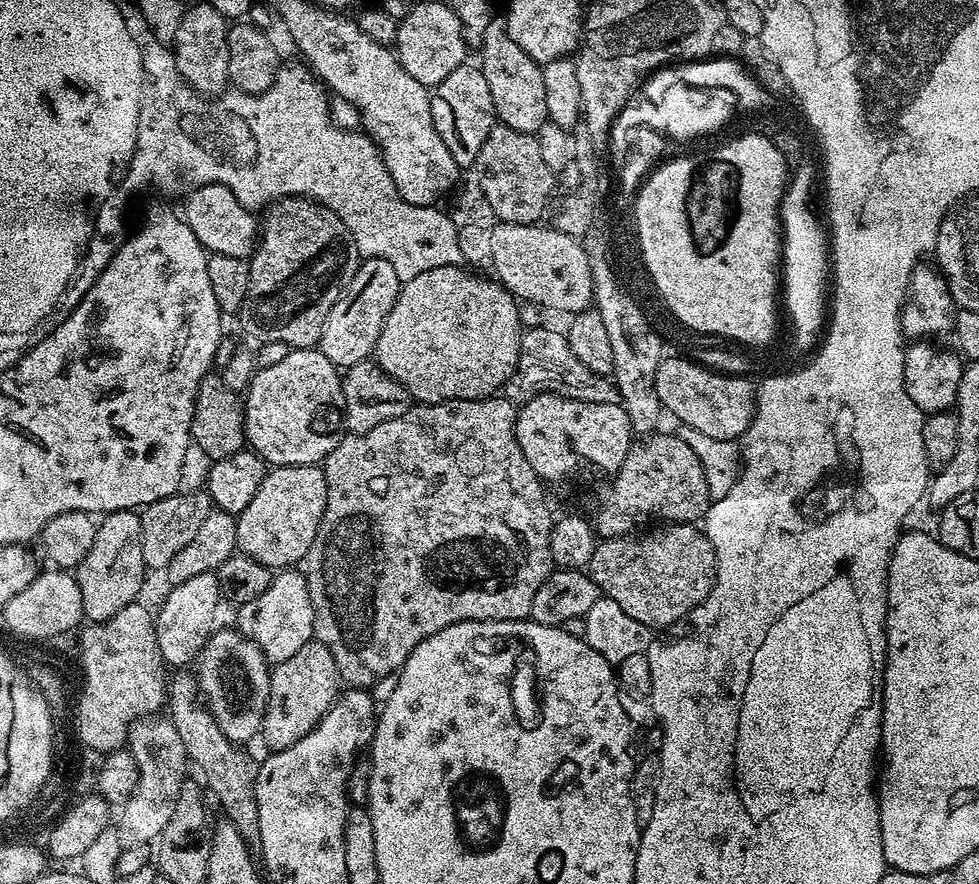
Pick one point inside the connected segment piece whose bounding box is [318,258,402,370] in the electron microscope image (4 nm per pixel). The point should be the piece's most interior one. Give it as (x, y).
(352, 327)

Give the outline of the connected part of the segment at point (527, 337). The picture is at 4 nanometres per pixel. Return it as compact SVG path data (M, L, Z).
M532 328L520 338L520 353L516 359L516 370L506 385L509 397L527 398L543 392L554 392L557 396L574 398L578 402L602 402L615 404L620 400L620 391L607 376L594 374L594 370L582 366L570 350L568 337L563 331L555 332L552 328Z

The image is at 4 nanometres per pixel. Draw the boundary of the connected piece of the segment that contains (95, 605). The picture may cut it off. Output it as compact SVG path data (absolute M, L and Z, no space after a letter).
M129 510L107 513L97 523L90 554L86 554L86 558L82 558L82 562L74 570L78 590L82 590L82 610L85 617L92 622L109 620L127 604L137 603L145 573L140 512Z

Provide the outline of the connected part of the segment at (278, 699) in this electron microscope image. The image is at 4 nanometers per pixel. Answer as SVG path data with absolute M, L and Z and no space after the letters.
M313 638L293 654L286 658L286 662L275 665L272 668L270 678L270 696L266 702L260 736L269 745L269 749L275 750L294 746L298 738L306 738L310 730L330 710L330 706L336 701L342 691L342 681L338 674L338 666L334 662L334 654L326 650L321 640Z

